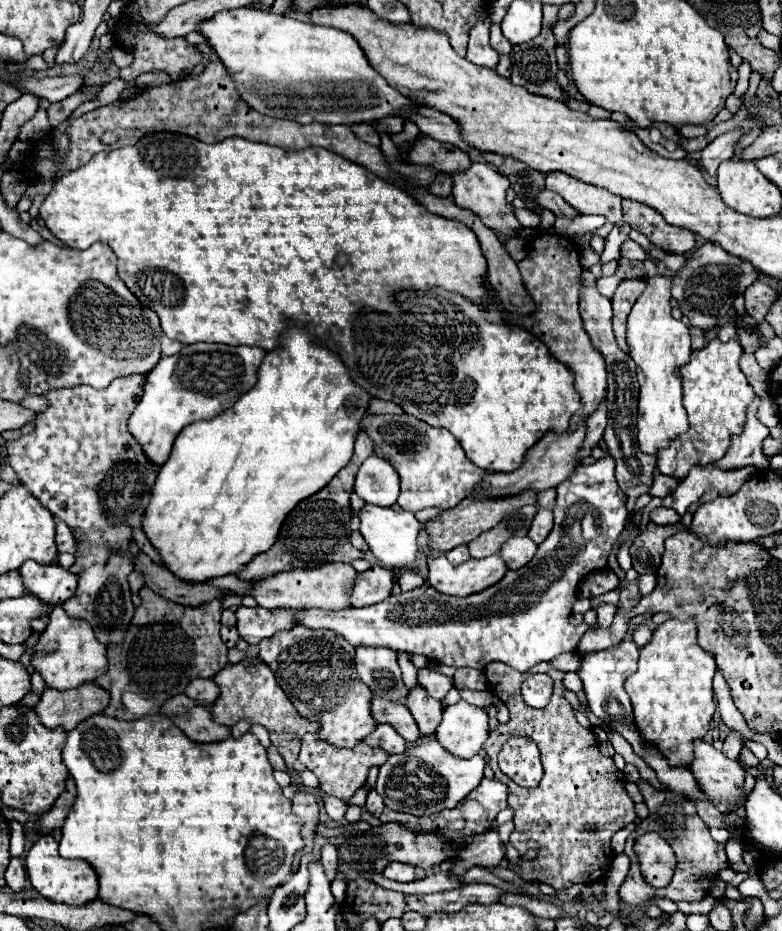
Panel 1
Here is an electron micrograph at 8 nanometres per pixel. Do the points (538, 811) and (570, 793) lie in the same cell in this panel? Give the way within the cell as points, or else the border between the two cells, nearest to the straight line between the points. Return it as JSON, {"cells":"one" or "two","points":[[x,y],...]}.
{"cells":"one","points":[[558,803],[561,795]]}

